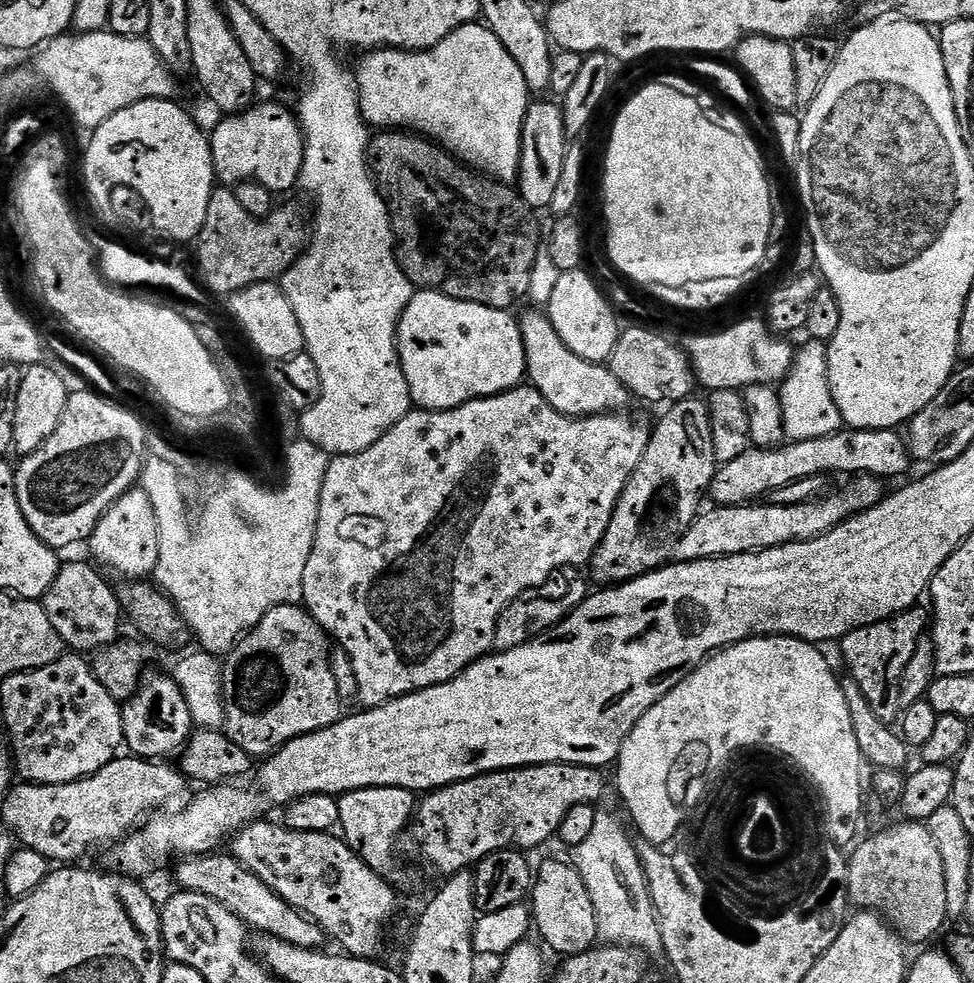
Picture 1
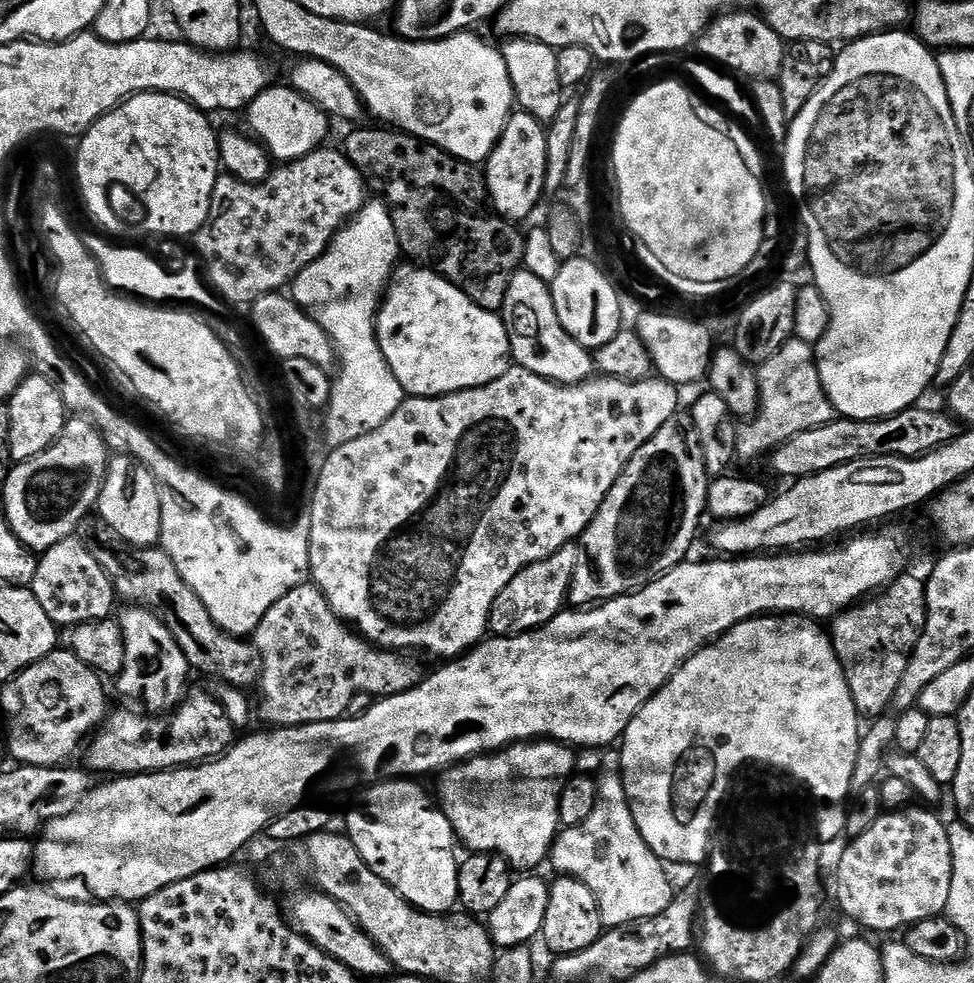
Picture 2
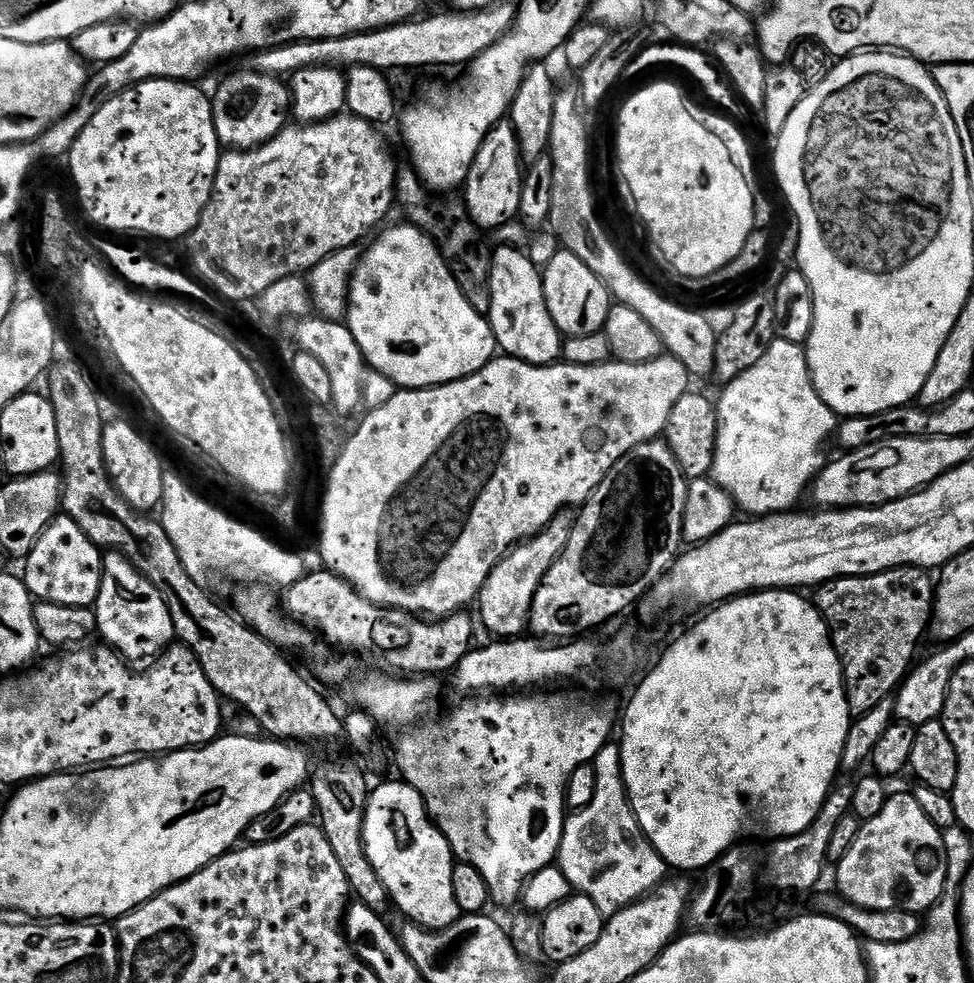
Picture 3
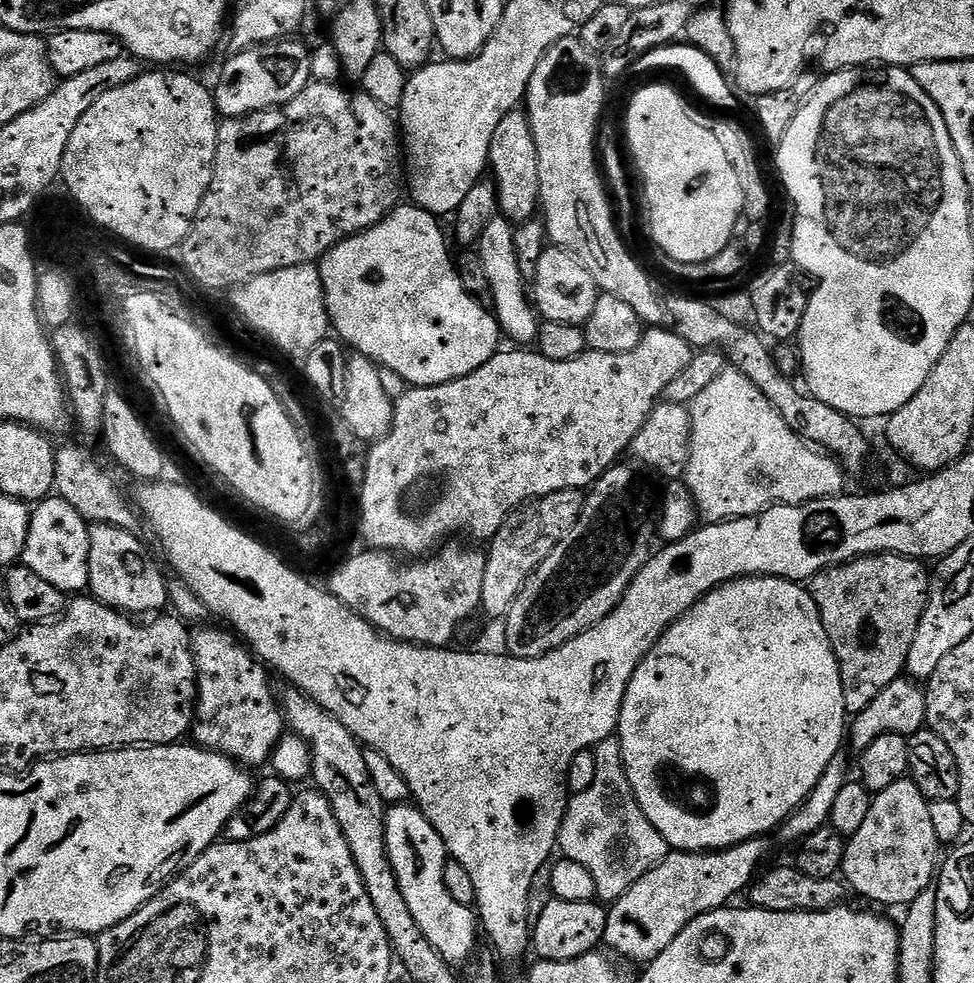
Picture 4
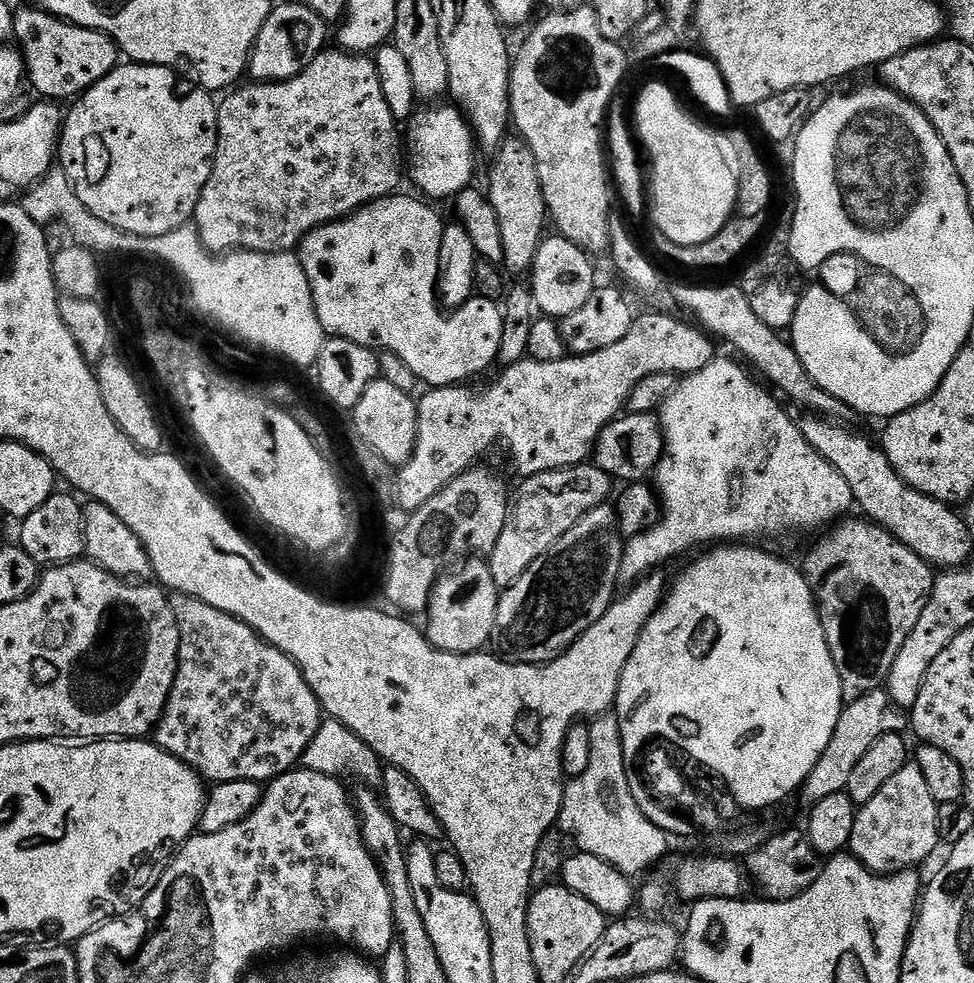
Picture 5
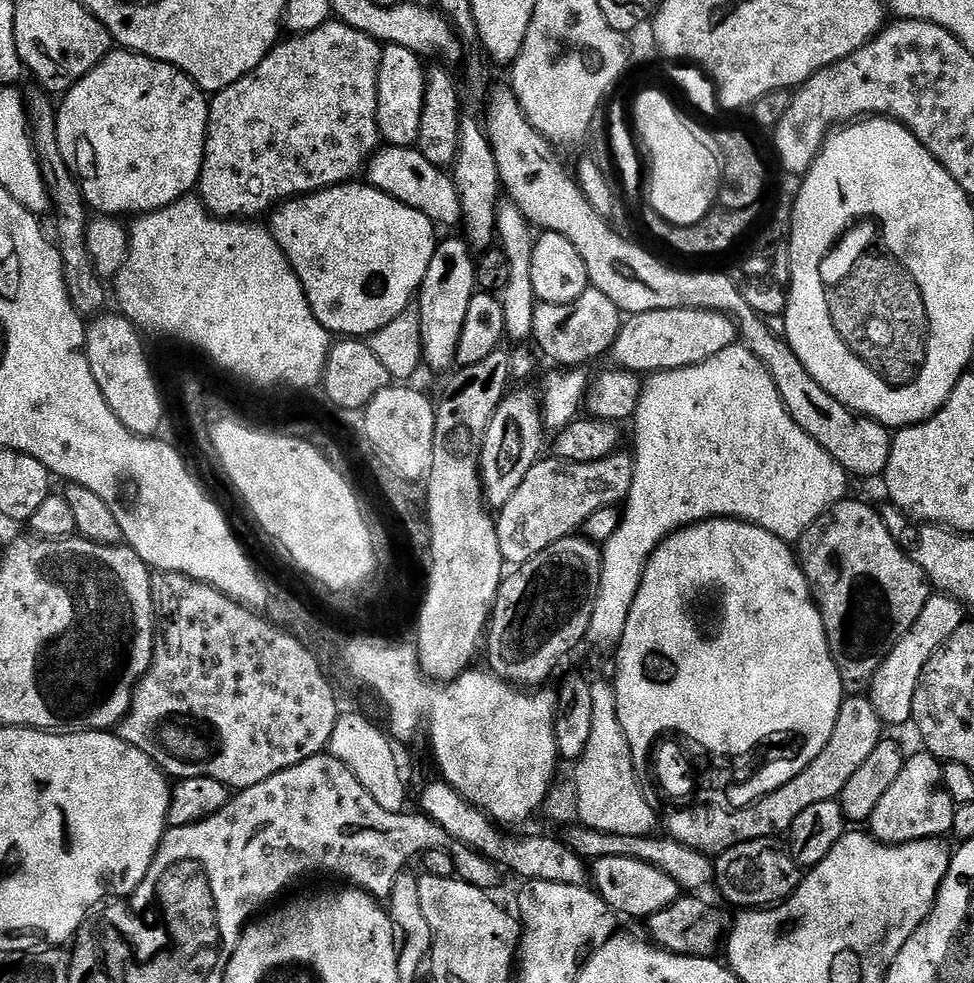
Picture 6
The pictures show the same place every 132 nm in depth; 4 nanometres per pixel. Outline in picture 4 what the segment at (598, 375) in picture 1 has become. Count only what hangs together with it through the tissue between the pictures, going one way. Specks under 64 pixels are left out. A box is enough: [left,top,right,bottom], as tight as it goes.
[478,216,541,346]

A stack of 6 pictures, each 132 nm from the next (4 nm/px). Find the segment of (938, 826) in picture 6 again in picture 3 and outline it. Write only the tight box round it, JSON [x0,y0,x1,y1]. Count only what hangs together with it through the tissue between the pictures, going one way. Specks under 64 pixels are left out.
[835,792,948,914]

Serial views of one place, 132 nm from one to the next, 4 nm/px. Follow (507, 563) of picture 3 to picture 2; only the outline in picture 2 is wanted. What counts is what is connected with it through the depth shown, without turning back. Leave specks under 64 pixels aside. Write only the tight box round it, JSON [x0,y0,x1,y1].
[488,543,578,637]

